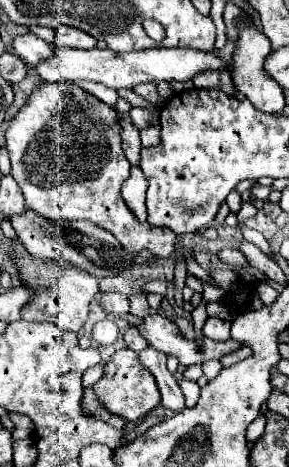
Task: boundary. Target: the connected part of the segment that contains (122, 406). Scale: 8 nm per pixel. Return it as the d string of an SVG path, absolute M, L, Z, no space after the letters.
M128 348L116 350L112 354L112 360L104 364L104 374L94 384L94 394L102 408L106 408L110 414L120 416L128 422L134 422L134 420L146 416L160 404L160 392L158 392L154 376L150 372L146 372L146 368L142 368L138 354Z

